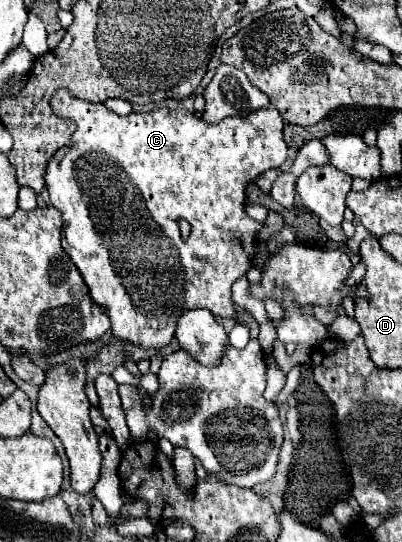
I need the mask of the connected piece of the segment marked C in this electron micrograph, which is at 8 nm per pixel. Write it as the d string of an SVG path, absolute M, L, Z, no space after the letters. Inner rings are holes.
M60 88L52 96L50 106L52 106L52 110L58 118L70 118L78 126L78 130L72 134L70 144L60 148L50 158L48 168L46 168L46 176L44 176L48 194L50 194L50 202L52 202L54 208L58 208L62 212L62 220L64 220L61 246L66 250L66 254L72 258L76 268L80 270L82 278L86 280L86 284L90 288L90 296L94 298L94 302L108 310L108 316L112 320L112 332L118 338L130 340L132 344L138 344L142 348L158 348L160 350L174 336L178 314L182 314L190 308L206 308L216 318L232 318L234 308L232 308L230 286L234 284L236 278L244 276L246 270L250 268L252 256L254 256L254 250L256 250L254 234L262 228L260 222L254 222L252 218L248 218L244 214L244 198L246 198L244 190L250 182L254 182L266 170L278 168L286 160L286 152L288 152L288 146L282 138L284 122L282 122L278 110L268 106L268 108L262 108L258 112L248 114L246 118L226 118L220 124L206 124L202 118L198 118L196 114L192 114L188 110L168 110L168 108L160 108L160 110L154 110L154 112L132 112L128 116L118 116L112 110L108 110L104 104L92 104L92 102L80 100L80 98L72 96L70 92L66 92L64 88ZM178 218L188 220L190 226L192 226L192 232L186 240L182 238L180 228L176 224Z

